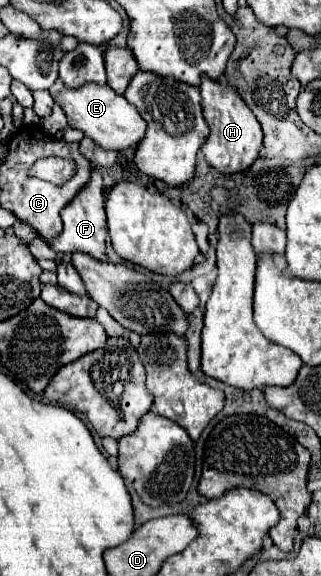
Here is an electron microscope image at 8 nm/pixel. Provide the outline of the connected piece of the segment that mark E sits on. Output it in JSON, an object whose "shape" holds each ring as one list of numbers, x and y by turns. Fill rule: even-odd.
{"shape":[[82,84,82,88,62,88,56,94,56,102,62,106,68,118,68,126,82,130,88,138,92,138,102,148,124,150,136,146,144,138,146,132,144,118,124,96,116,94,110,86]]}

